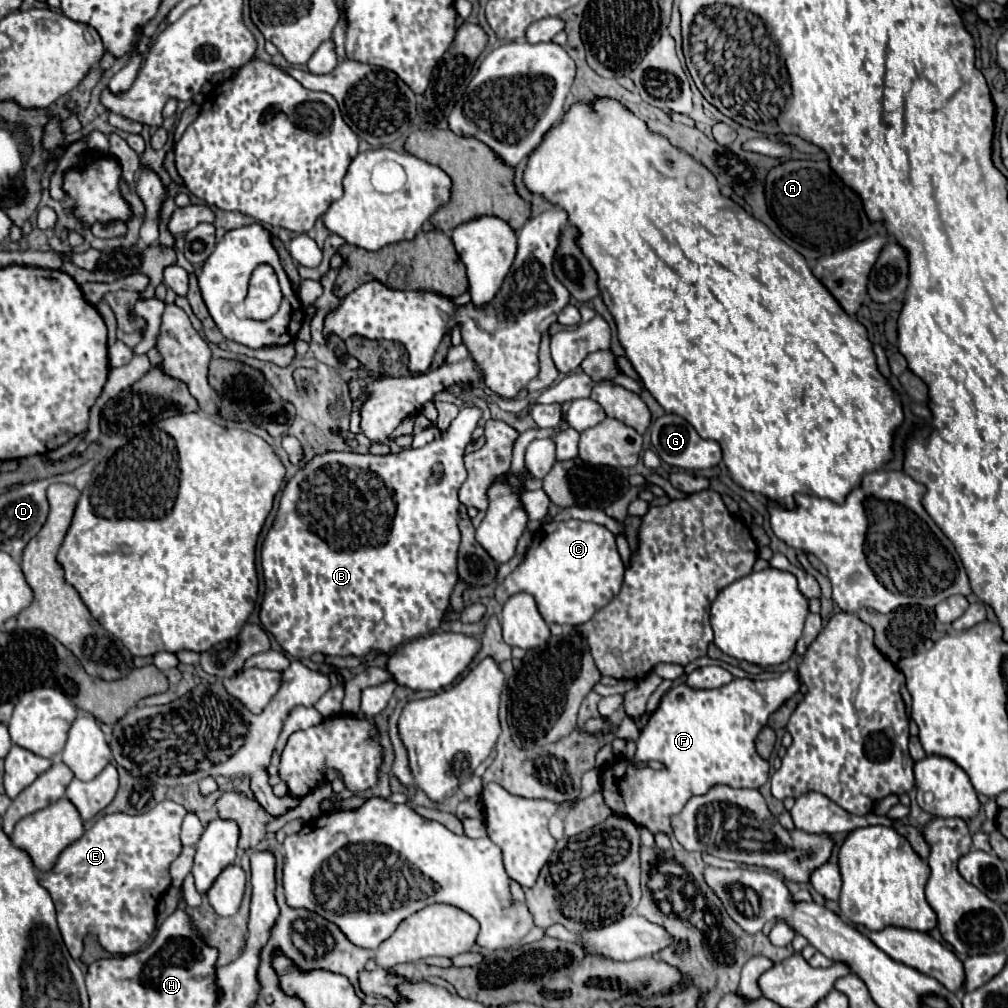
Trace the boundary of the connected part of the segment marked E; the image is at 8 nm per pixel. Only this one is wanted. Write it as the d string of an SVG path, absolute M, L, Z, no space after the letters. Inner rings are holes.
M161 801L143 815L103 815L85 835L63 849L51 871L39 873L39 883L51 893L63 941L73 959L81 957L83 937L95 935L111 955L137 953L157 925L157 901L169 889L169 867L181 853L181 821L185 807Z

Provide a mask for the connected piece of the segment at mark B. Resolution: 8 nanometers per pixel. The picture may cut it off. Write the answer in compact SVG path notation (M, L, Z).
M463 405L459 409L459 415L451 421L449 429L445 433L439 433L431 443L427 443L421 449L411 447L411 449L403 449L401 453L389 453L389 455L359 455L359 453L331 451L331 453L313 457L289 479L281 497L277 519L261 549L261 563L263 563L267 589L265 589L265 597L259 611L265 631L269 631L277 639L277 643L285 649L285 653L297 659L311 657L313 653L339 655L339 657L347 657L347 655L363 657L371 651L377 651L377 653L387 655L397 645L403 645L419 635L429 635L439 627L445 611L449 609L449 597L457 583L457 547L461 539L459 529L457 529L457 509L459 509L457 491L467 477L463 455L465 455L465 447L471 441L471 433L479 425L481 417L483 417L483 411L479 407Z

